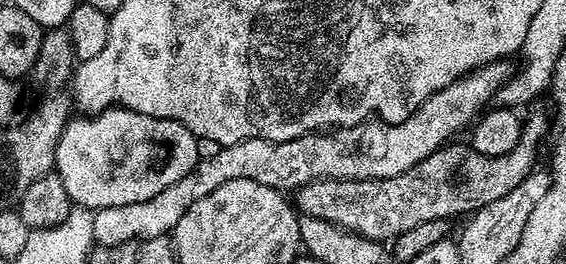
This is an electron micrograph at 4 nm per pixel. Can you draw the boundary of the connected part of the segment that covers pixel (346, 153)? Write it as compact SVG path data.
M509 60L492 62L486 66L480 66L478 70L472 70L469 74L464 74L459 80L447 84L447 88L435 92L417 111L411 116L407 116L407 120L402 122L366 120L356 122L354 126L333 128L328 132L304 134L295 140L276 142L275 140L252 138L251 140L243 140L239 144L222 146L217 155L198 160L195 168L191 168L191 172L187 172L187 176L183 176L183 180L175 180L175 184L171 184L171 188L163 188L163 192L151 196L151 200L143 200L139 204L112 206L96 211L93 215L95 220L93 241L100 246L118 246L119 244L136 242L138 238L162 238L176 228L183 214L193 204L202 200L203 196L210 195L211 192L215 191L215 188L230 183L231 180L251 180L256 184L263 184L280 192L288 192L287 190L295 192L303 184L313 182L316 178L371 180L372 178L399 176L403 172L407 172L407 168L415 168L415 164L427 160L427 156L440 150L452 139L449 138L452 134L457 134L460 130L468 131L478 115L496 99L499 88L503 88L503 84L513 77L515 73L513 64Z

